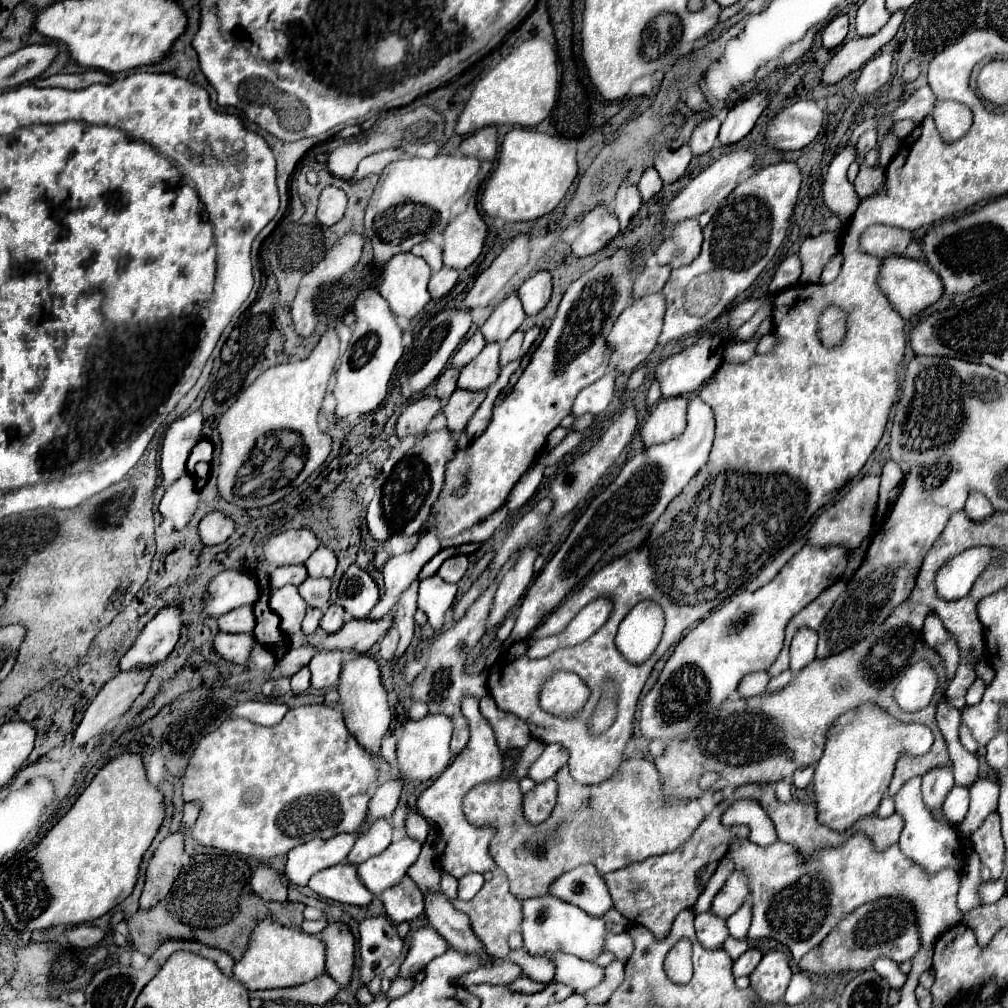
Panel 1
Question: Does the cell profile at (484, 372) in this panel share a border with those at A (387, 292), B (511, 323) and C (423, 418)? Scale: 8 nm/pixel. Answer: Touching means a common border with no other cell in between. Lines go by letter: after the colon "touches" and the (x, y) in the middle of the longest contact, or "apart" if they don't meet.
A: apart
B: touches (494, 341)
C: apart

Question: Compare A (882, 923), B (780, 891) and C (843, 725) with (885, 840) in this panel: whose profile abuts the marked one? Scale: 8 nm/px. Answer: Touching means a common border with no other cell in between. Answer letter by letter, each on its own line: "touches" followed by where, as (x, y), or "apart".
A: apart
B: touches (873, 842)
C: touches (862, 818)

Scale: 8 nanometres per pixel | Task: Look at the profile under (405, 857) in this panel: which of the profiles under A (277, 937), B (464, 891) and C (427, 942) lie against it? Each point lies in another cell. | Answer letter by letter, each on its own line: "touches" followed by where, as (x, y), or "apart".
A: apart
B: apart
C: apart

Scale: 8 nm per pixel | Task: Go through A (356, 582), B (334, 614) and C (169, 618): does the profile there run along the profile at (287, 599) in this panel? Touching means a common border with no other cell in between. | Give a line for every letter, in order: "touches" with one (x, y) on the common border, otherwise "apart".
A: apart
B: apart
C: apart

